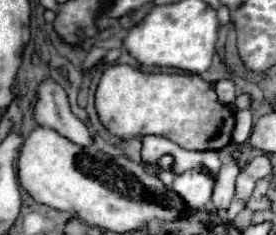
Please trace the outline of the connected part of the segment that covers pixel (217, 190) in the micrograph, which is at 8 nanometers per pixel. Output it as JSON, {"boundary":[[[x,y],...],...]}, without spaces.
{"boundary":[[[231,142],[229,146],[225,146],[223,150],[217,152],[223,166],[221,166],[221,172],[219,172],[219,180],[217,180],[215,188],[213,188],[211,202],[215,206],[213,210],[219,210],[219,212],[229,208],[229,204],[233,200],[233,194],[235,194],[235,178],[239,174],[239,168],[237,168],[237,162],[233,162],[233,158],[231,158],[233,148],[237,148],[237,144]]]}

